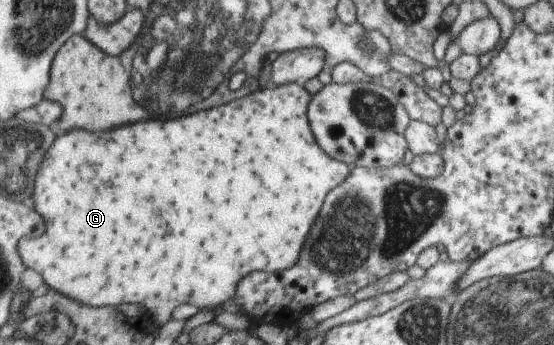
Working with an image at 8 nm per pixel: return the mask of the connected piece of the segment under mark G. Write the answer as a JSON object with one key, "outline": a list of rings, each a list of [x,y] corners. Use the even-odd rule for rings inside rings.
{"outline":[[[297,83],[282,86],[270,84],[244,99],[176,121],[144,121],[140,125],[126,125],[106,133],[88,133],[76,129],[58,137],[50,149],[50,155],[44,159],[40,175],[37,175],[34,197],[36,208],[48,221],[48,233],[40,239],[27,237],[22,241],[19,250],[24,263],[28,268],[42,273],[54,290],[92,307],[120,307],[126,303],[152,305],[149,314],[162,326],[168,325],[172,317],[176,317],[176,309],[180,309],[180,305],[189,303],[200,310],[215,309],[230,299],[234,300],[238,295],[238,285],[244,277],[254,272],[283,272],[294,267],[325,197],[348,177],[346,164],[326,155],[316,143],[307,116],[309,103],[308,91],[298,87]]]}

